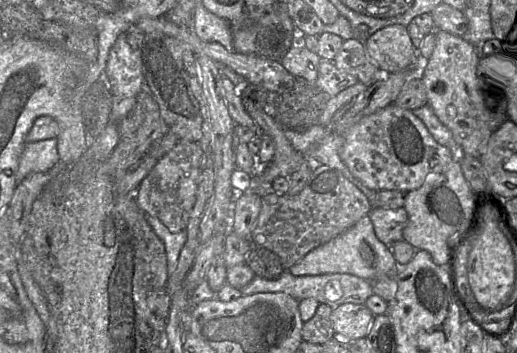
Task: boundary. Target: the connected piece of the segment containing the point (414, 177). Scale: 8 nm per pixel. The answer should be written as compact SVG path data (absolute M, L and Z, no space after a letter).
M395 104L365 116L345 129L345 142L341 150L343 162L363 185L374 191L397 190L402 193L420 188L429 173L440 171L455 157L459 157L458 148L452 151L449 146L438 143L413 111Z

